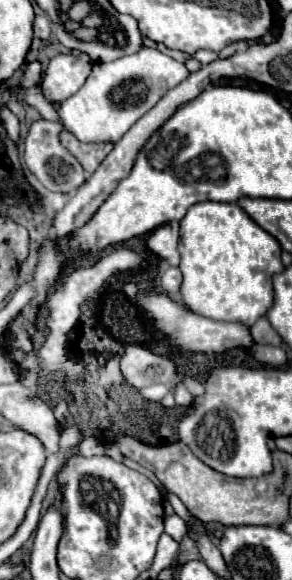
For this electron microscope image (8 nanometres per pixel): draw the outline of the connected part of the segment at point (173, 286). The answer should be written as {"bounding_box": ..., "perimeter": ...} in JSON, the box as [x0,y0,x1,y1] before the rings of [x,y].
{"bounding_box":[160,268,182,294],"perimeter":[[[168,268],[160,278],[160,286],[170,294],[178,294],[180,284],[182,284],[182,272],[178,268]]]}

